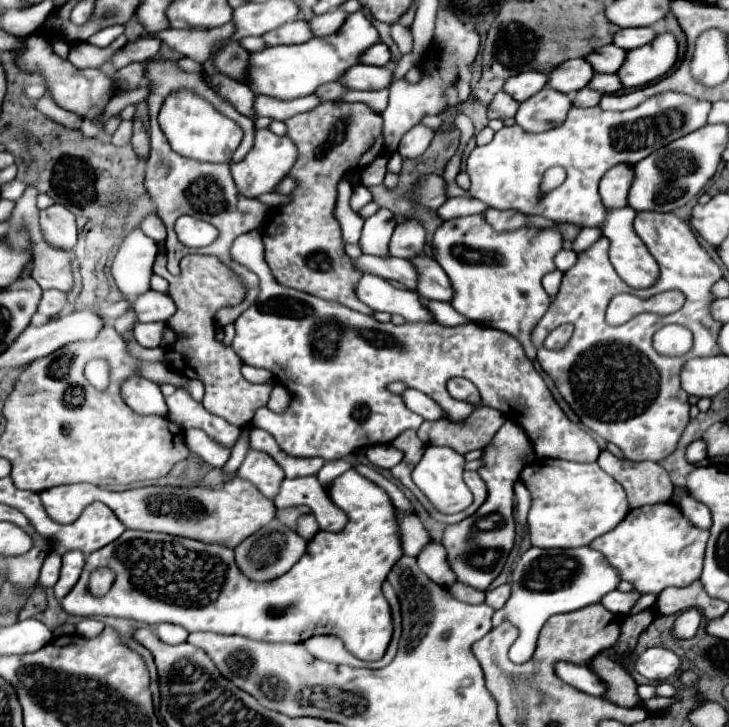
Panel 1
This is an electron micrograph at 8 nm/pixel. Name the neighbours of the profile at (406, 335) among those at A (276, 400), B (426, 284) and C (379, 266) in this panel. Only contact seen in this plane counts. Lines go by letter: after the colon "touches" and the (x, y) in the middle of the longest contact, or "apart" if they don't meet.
A: touches (289, 401)
B: apart
C: apart

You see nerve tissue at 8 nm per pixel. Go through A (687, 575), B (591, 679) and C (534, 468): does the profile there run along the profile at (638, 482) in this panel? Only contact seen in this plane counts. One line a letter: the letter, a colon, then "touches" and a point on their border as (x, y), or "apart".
A: touches (651, 504)
B: apart
C: touches (617, 482)

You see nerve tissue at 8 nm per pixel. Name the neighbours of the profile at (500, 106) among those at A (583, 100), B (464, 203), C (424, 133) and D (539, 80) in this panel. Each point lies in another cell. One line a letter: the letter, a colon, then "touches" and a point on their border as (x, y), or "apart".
A: apart
B: apart
C: apart
D: touches (510, 95)

